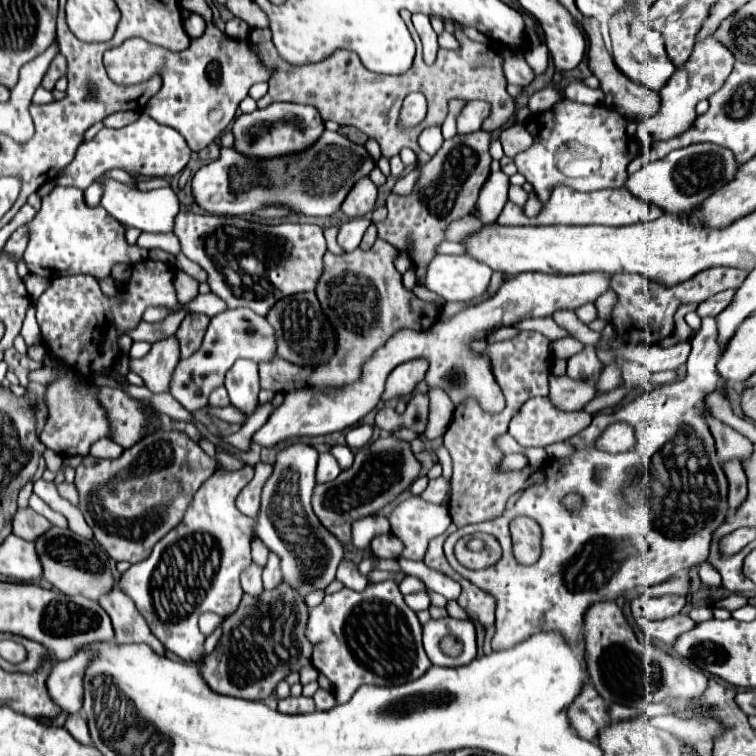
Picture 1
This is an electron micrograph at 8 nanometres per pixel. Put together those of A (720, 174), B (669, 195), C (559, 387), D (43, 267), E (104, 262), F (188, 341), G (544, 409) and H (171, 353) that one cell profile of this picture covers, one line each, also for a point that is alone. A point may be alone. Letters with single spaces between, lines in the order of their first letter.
A B
C
D E
F
G
H

